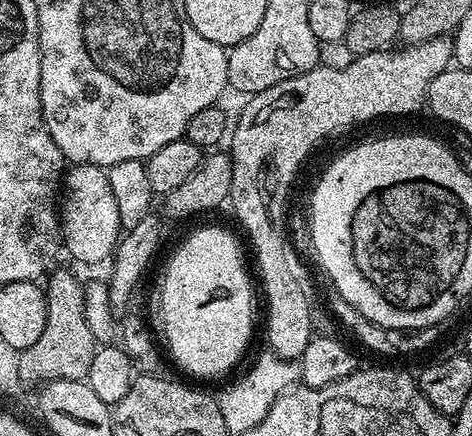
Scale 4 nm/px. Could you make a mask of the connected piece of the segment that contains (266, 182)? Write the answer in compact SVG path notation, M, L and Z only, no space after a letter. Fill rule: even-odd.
M437 36L422 44L400 47L362 56L354 55L351 64L343 70L318 66L307 70L307 74L299 74L295 78L287 78L287 82L279 82L279 86L254 92L246 99L249 101L246 102L237 125L232 125L231 139L228 141L230 144L227 144L228 154L233 160L228 203L233 204L238 222L245 227L249 244L253 247L253 256L257 259L255 272L259 277L260 291L261 288L265 291L265 336L269 339L268 347L277 356L300 360L303 350L307 350L315 335L313 316L309 313L309 292L305 289L305 268L301 265L304 263L292 248L286 231L289 187L292 186L301 163L312 154L316 144L323 143L328 136L333 136L352 124L365 124L376 116L405 116L408 112L415 111L420 104L422 107L426 103L431 81L439 78L439 74L443 74L455 60L453 40L449 36Z

